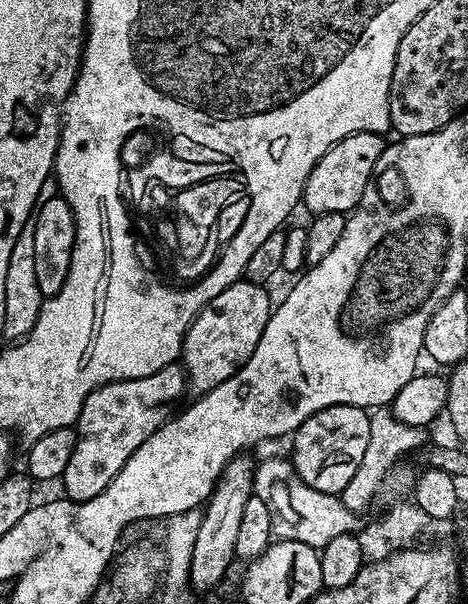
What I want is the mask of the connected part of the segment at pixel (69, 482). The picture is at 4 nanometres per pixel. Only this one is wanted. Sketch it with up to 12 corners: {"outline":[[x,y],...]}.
{"outline":[[178,362],[92,390],[60,487],[96,498],[187,395]]}

